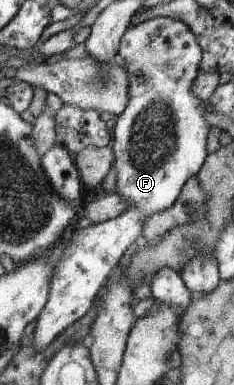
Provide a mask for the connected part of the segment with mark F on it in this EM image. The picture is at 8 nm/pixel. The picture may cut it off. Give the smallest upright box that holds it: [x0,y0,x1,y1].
[31,16,215,352]

